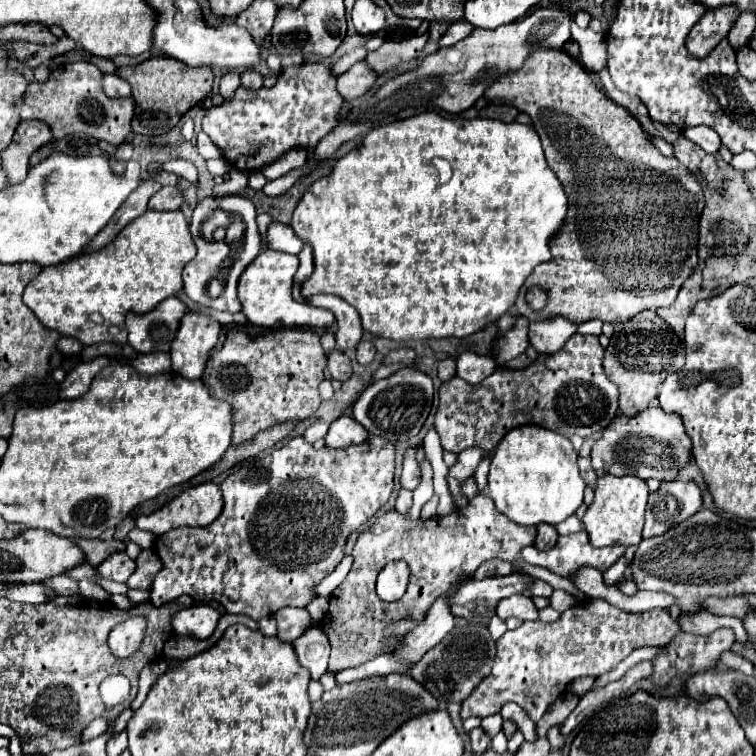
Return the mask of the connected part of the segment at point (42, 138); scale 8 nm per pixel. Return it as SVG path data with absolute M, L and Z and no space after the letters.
M21 121L11 145L1 153L3 167L7 169L9 183L21 183L29 171L29 157L41 145L53 139L49 125L39 121Z

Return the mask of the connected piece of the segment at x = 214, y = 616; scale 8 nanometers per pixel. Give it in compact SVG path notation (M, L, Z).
M191 605L181 609L173 615L171 625L173 631L179 635L195 637L195 639L209 639L217 627L221 613L209 605Z

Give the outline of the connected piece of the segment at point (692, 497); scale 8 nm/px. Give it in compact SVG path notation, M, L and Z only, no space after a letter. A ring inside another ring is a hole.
M669 481L649 495L643 537L657 537L701 509L701 489L693 481Z

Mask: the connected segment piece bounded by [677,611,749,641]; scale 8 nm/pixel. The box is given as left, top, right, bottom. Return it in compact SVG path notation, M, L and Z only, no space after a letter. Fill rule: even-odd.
M697 611L697 613L687 613L679 615L677 621L681 623L681 629L693 635L709 635L721 627L731 627L735 631L737 641L747 641L747 633L743 629L743 621L737 617L719 617L709 611Z

